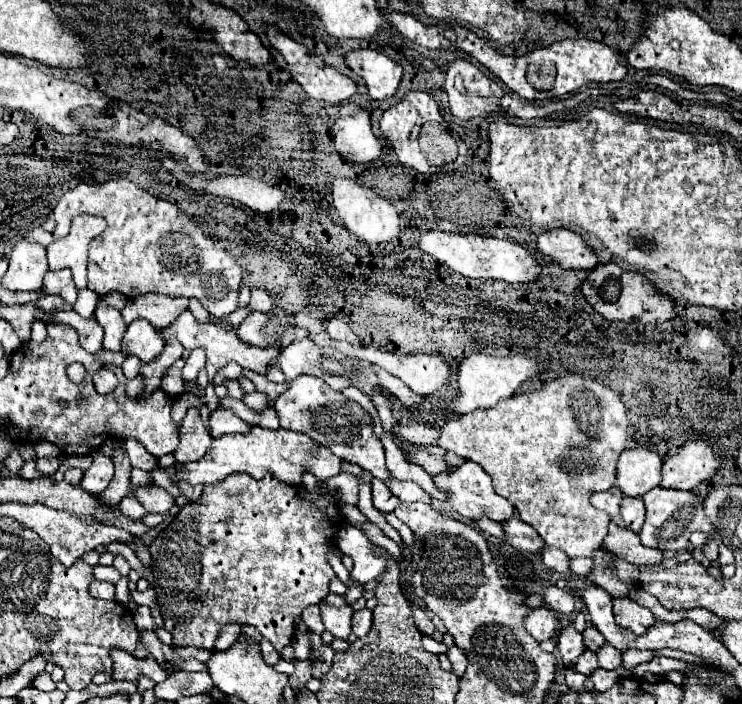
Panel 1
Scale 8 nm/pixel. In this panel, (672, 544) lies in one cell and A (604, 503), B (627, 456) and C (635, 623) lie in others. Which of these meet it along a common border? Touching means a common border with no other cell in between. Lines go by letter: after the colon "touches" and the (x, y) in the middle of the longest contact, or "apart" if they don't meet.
A: apart
B: touches (650, 489)
C: apart

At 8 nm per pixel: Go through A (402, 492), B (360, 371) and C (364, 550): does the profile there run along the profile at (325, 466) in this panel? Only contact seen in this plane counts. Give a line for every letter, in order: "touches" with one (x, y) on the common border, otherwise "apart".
A: apart
B: apart
C: apart

